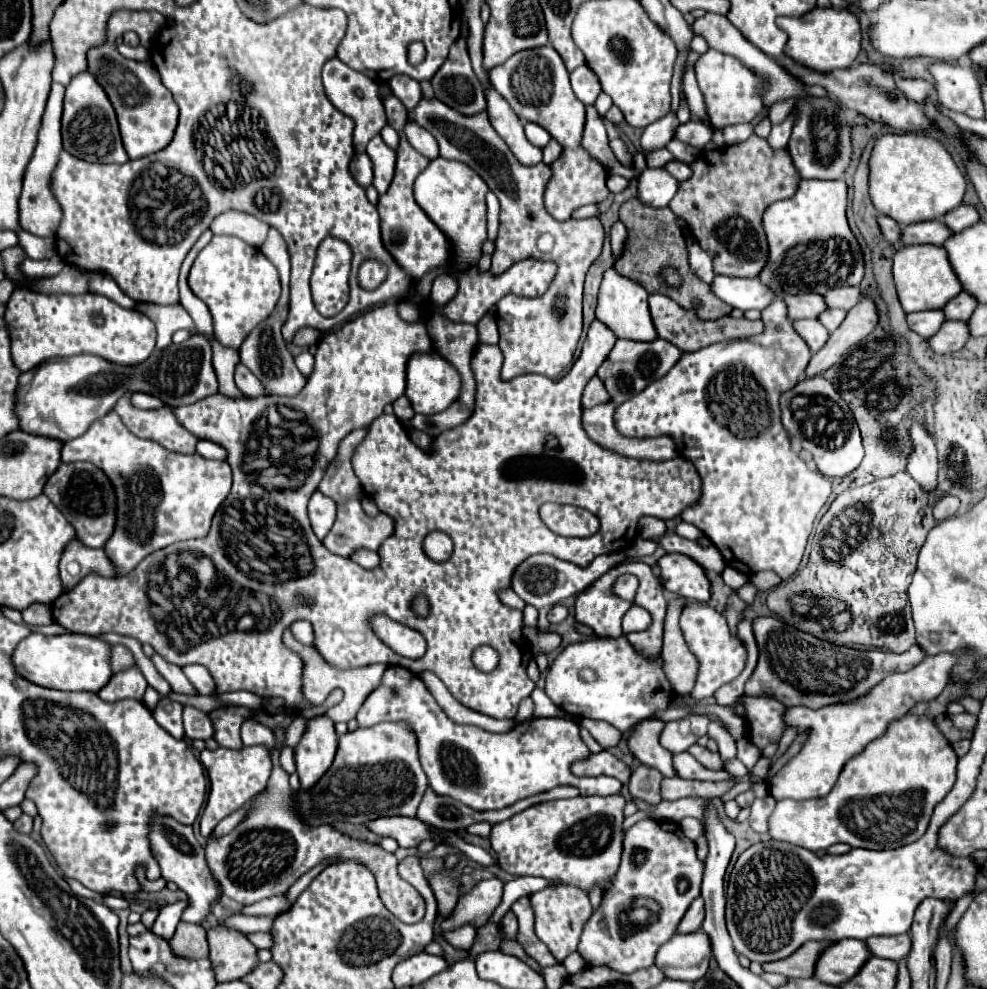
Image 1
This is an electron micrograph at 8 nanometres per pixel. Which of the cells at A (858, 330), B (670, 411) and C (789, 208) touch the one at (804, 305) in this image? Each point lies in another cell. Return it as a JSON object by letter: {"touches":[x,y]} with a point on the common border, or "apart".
{"A":"apart","B":{"touches":[787,308]},"C":{"touches":[804,293]}}

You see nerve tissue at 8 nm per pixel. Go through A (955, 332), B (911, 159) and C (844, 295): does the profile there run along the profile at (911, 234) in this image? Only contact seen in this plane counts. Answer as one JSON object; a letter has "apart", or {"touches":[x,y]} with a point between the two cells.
{"A":"apart","B":{"touches":[922,221]},"C":"apart"}

